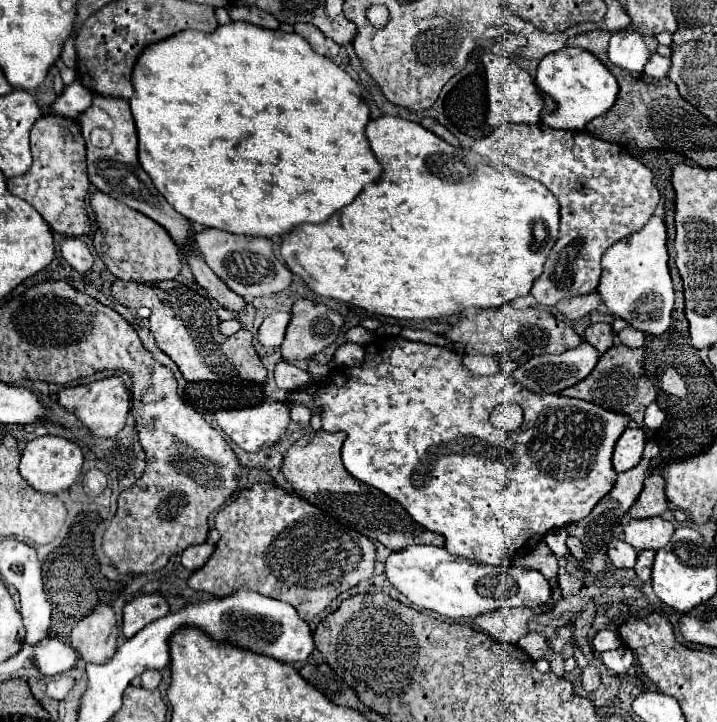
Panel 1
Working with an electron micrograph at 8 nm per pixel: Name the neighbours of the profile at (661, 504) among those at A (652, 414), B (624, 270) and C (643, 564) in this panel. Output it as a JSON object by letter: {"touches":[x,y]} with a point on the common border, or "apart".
{"A":"apart","B":"apart","C":"apart"}

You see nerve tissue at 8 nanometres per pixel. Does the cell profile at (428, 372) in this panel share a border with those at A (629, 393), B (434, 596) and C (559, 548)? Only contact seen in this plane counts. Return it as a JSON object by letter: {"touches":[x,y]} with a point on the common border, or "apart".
{"A":{"touches":[597,405]},"B":{"touches":[474,561]},"C":{"touches":[552,530]}}

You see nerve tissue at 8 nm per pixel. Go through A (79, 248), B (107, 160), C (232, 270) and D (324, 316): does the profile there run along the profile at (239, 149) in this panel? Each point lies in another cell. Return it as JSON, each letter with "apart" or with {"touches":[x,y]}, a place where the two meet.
{"A":"apart","B":{"touches":[147,173]},"C":{"touches":[237,233]},"D":"apart"}

